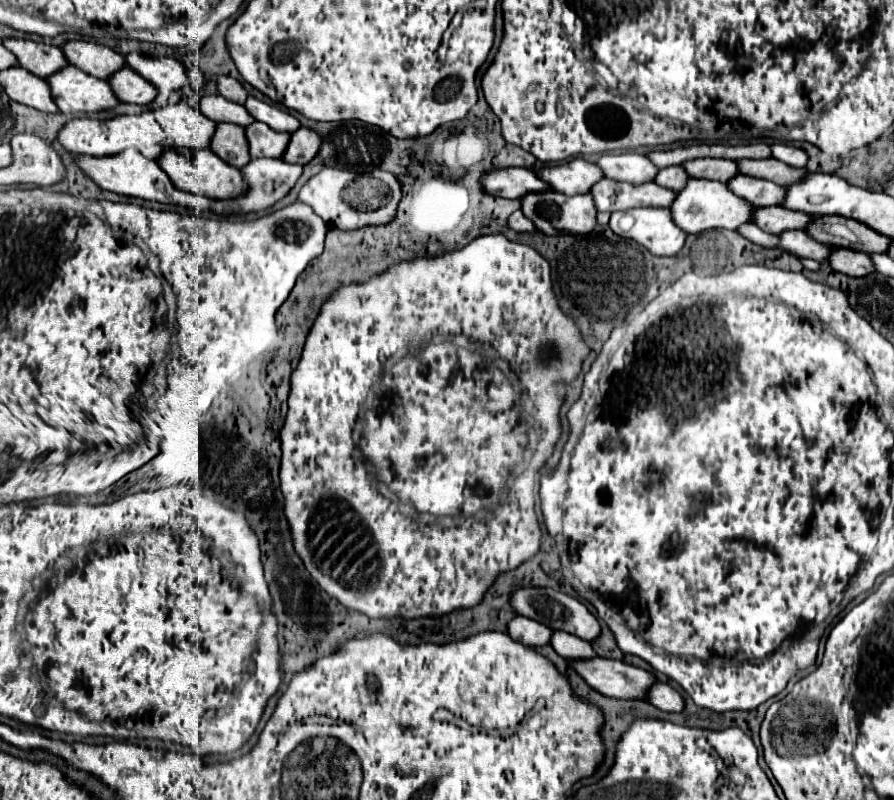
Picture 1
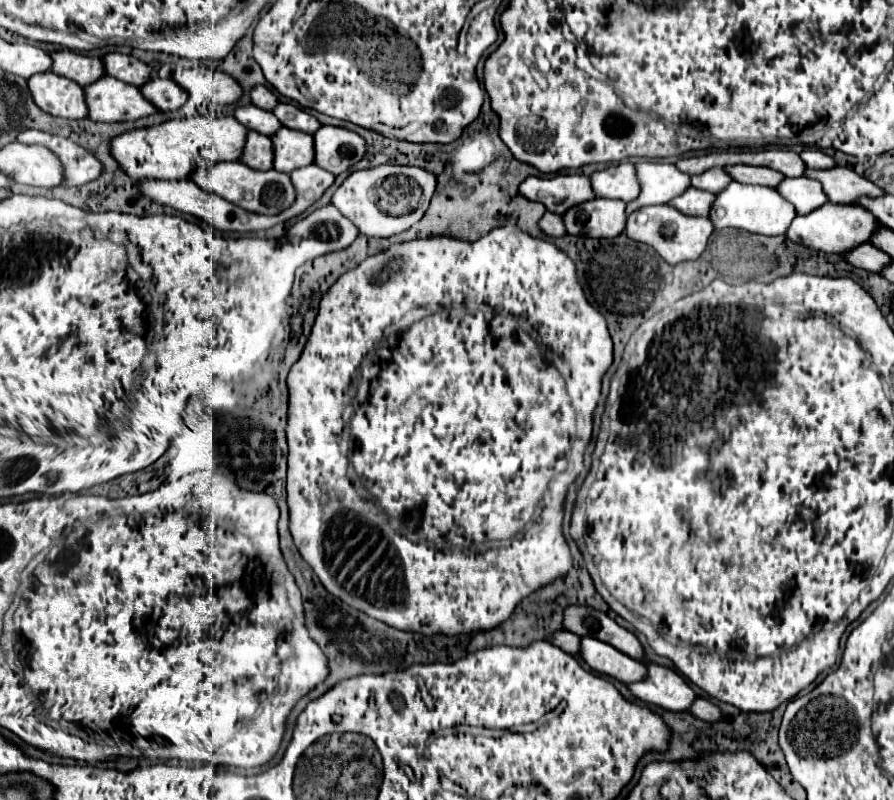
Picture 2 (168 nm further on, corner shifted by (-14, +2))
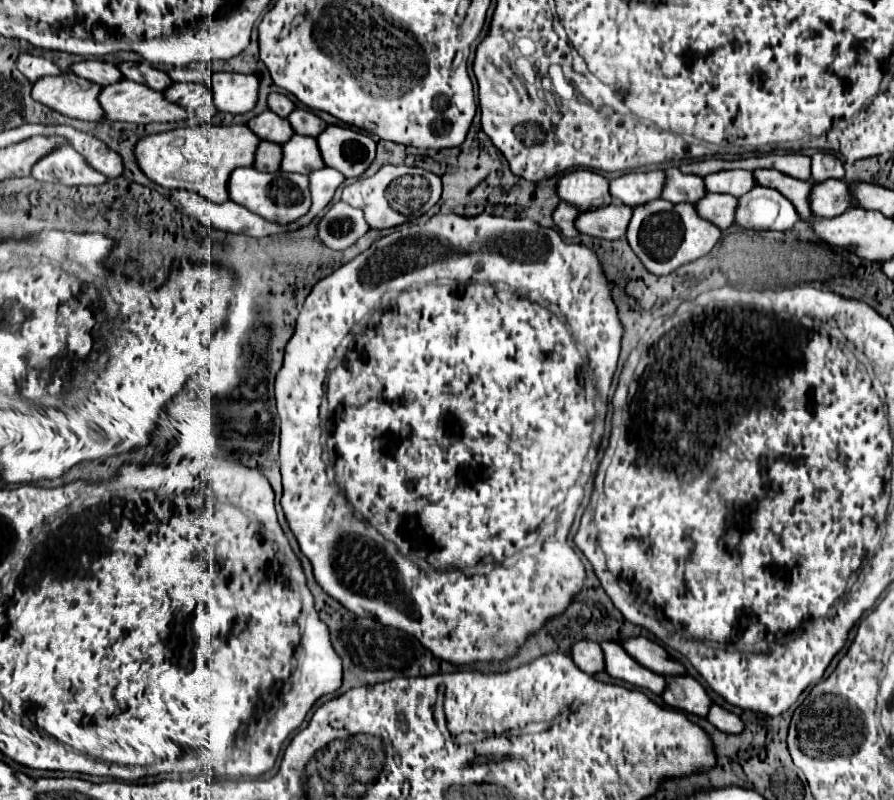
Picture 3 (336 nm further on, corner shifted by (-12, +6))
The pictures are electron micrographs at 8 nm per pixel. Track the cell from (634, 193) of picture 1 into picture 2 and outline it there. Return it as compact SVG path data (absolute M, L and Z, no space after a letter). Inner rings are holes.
M689 188L679 198L673 198L669 202L669 206L673 206L675 210L679 210L683 214L689 214L689 216L707 216L713 200L715 200L715 196L711 192Z

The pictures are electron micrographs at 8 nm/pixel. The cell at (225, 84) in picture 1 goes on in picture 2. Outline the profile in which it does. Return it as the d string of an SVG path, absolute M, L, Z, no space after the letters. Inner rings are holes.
M259 84L251 88L249 96L251 96L251 102L253 102L255 106L263 108L263 110L271 110L271 108L277 104L277 98L275 98L275 94L273 94L271 90L267 90L265 86L259 86Z

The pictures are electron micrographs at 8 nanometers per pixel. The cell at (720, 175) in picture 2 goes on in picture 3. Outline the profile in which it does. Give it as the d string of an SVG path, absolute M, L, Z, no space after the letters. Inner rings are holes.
M727 170L727 172L715 172L705 176L705 186L709 192L717 194L731 194L739 198L741 194L747 194L757 186L751 170Z

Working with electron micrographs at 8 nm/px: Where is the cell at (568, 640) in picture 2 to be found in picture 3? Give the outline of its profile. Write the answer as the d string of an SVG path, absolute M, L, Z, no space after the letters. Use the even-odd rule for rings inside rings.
M577 642L573 646L573 662L587 674L599 674L605 670L605 660L601 654L601 646L597 642Z

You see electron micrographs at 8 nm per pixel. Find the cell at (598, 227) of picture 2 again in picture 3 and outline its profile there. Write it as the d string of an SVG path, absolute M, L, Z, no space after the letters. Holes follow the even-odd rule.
M609 204L605 208L583 212L577 218L577 228L581 234L605 238L605 240L617 240L617 238L625 236L629 218L631 218L629 206Z

